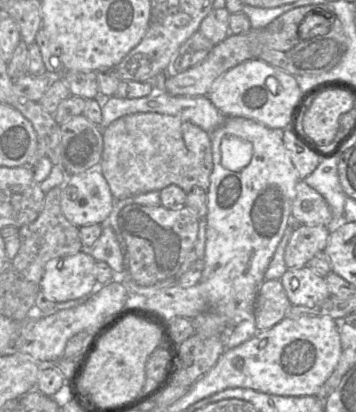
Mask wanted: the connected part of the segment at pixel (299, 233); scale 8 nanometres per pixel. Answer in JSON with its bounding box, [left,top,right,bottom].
[285,224,330,268]

